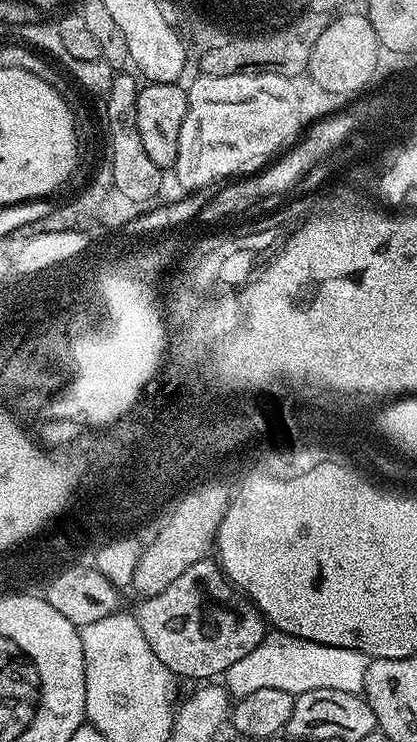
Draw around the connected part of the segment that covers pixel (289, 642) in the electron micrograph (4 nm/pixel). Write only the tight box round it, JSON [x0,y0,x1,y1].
[222,631,369,697]

